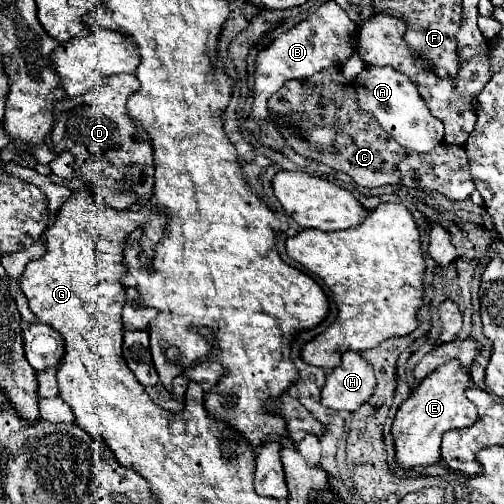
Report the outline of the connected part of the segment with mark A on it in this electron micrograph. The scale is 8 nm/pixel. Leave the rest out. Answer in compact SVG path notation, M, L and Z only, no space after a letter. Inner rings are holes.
M366 66L360 74L360 79L357 80L355 90L357 90L359 110L373 114L377 122L383 122L383 126L395 126L397 142L411 146L411 150L421 152L421 154L435 150L435 146L443 142L441 120L437 120L431 114L431 110L427 108L425 100L421 98L417 86L409 80L409 76L385 66ZM409 84L413 84L413 92L409 92Z

